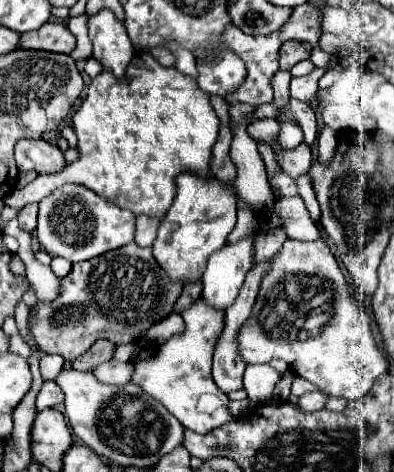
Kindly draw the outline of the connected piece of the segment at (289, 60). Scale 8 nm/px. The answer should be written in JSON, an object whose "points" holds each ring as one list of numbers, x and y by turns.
{"points":[[289,40,281,46,279,52,279,66,281,70,291,70,291,66,295,66,301,60,311,58,311,44,307,42,299,42,299,40]]}

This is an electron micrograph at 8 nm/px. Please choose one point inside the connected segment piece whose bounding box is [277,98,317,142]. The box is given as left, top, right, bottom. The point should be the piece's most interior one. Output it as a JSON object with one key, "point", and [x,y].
{"point":[301,113]}

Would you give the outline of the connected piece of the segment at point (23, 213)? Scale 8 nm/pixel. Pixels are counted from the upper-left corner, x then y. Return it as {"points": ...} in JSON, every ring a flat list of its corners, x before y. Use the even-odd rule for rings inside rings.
{"points":[[33,202,33,204,25,204,25,206,19,210,17,220,19,220,19,226,21,226,23,230,33,232,35,226,37,226,37,204,35,204,35,202]]}

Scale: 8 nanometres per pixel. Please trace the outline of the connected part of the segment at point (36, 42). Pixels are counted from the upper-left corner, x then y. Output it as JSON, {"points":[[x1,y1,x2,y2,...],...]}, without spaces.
{"points":[[47,22,45,26,41,26,37,30,21,34,19,48,71,54,75,50,75,36,63,24]]}

